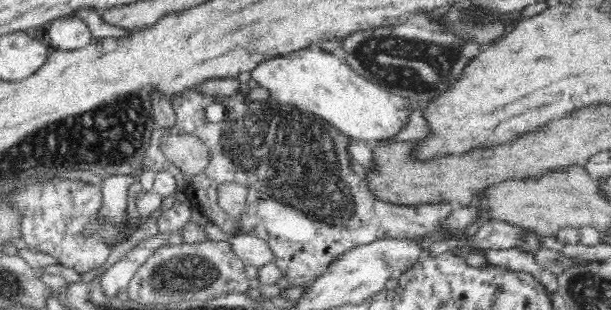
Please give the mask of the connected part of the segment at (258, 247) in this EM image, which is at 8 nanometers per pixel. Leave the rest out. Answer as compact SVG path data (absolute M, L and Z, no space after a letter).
M251 233L227 235L225 242L229 245L229 251L241 259L244 265L251 265L259 269L263 265L273 262L273 256L265 241Z

